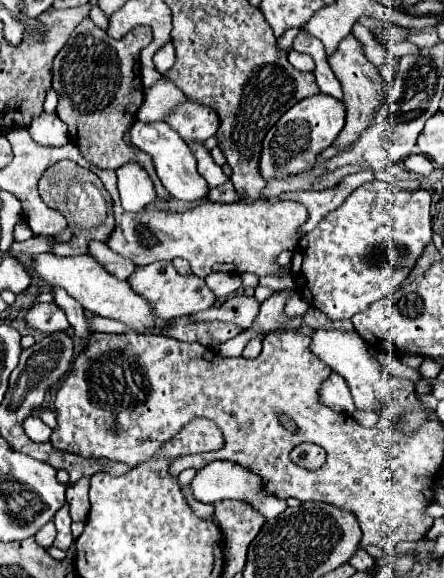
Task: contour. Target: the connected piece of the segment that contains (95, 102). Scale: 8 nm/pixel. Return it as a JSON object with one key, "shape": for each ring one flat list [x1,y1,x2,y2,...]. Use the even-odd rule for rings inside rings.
{"shape":[[87,17,75,27,67,45,55,55,53,89,59,95,57,115,67,123,71,143,79,147,87,161,101,169,117,169,119,165,137,159,139,163,149,165,149,173,155,177,153,163,149,163,145,153,123,141,123,133,143,103,139,51,147,47,149,41,149,27,135,27,117,41]]}

